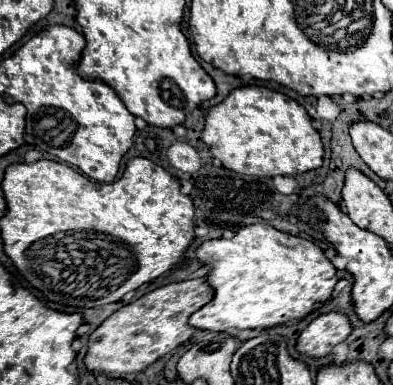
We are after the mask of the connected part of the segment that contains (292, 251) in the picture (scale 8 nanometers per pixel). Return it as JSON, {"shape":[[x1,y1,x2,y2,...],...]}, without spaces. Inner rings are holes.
{"shape":[[256,223,240,227,234,237,230,239,210,239,204,241,196,249,196,257,200,263,208,265,210,271,204,277,206,283,214,289,214,297,208,305,198,309,190,315,190,325,198,329,212,329,212,331,226,331,228,327,236,329,264,329,282,325,288,319,306,317,310,311,316,309,318,301,326,301,332,295,332,289,338,281,338,273,334,265,326,259,324,251,314,245,312,241,282,233,268,223]]}

